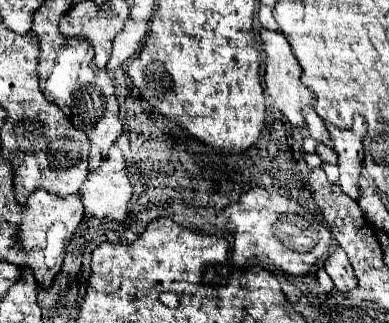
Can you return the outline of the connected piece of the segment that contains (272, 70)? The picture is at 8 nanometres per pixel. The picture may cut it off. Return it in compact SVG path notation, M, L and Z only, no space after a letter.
M260 29L260 39L262 39L262 49L266 53L266 75L264 75L264 79L266 79L268 95L274 99L276 107L290 121L292 127L298 127L298 129L306 127L306 121L302 117L302 107L306 107L314 101L314 93L300 81L302 69L300 69L300 63L290 49L290 43L286 41L286 37L282 33L266 31L266 29Z

